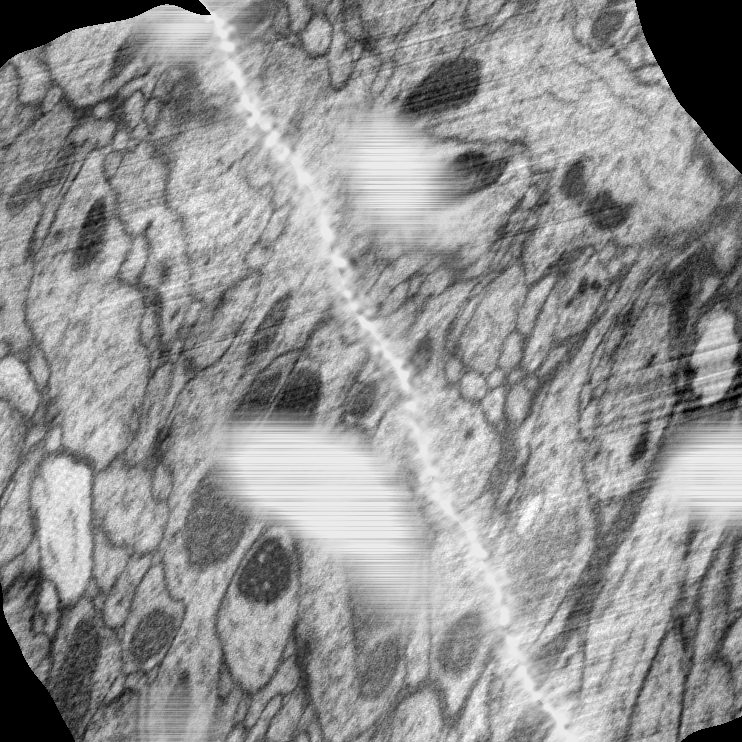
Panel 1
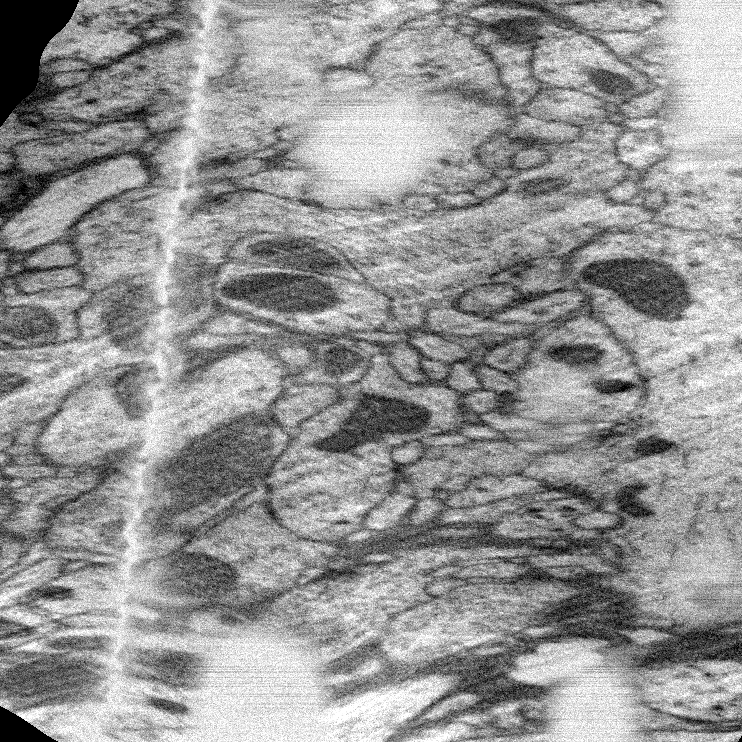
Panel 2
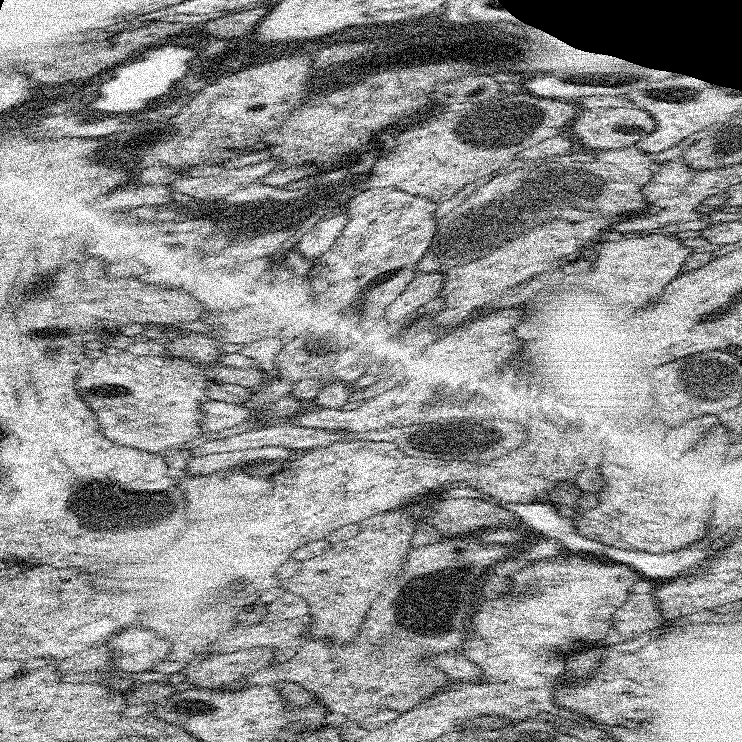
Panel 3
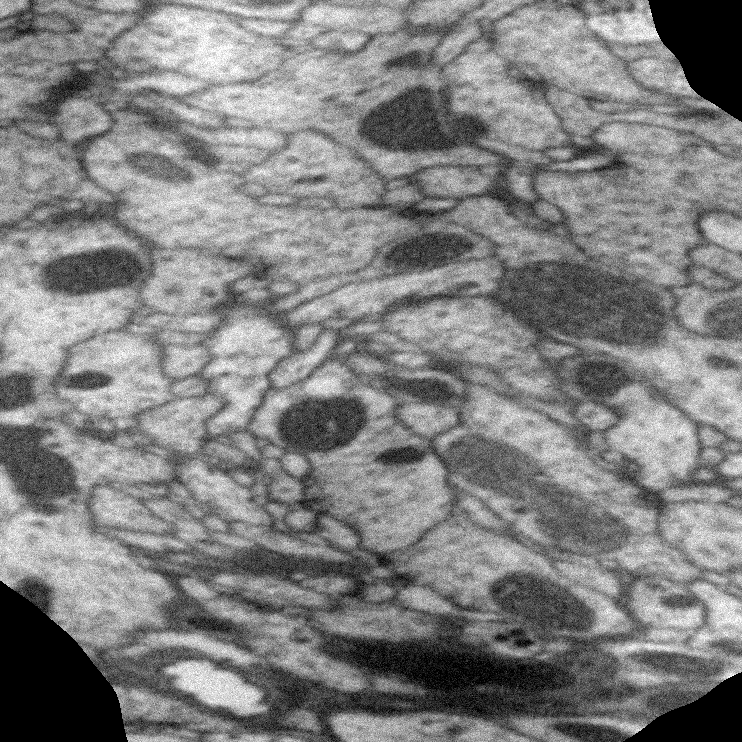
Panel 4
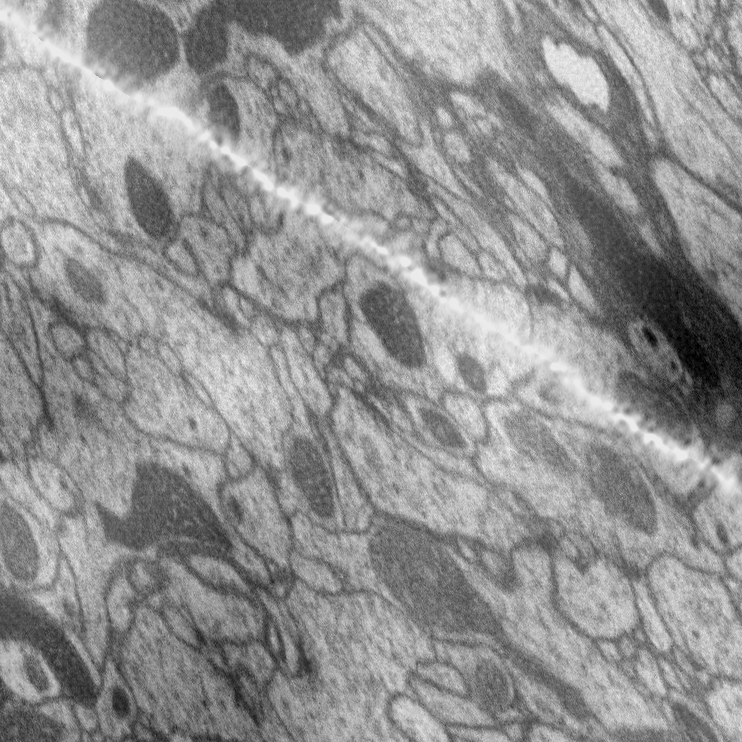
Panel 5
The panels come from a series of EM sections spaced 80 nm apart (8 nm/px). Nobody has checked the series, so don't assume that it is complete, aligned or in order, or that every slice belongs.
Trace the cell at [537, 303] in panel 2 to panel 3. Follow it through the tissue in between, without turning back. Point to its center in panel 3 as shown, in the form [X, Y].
[215, 461]

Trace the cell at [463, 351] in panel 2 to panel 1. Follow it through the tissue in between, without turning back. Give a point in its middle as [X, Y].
[400, 270]

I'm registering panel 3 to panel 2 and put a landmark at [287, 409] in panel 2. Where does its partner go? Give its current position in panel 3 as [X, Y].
[422, 291]

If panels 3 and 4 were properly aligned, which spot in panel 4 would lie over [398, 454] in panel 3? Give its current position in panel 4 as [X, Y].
[379, 252]

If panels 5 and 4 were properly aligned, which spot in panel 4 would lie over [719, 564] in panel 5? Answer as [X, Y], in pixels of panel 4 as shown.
[693, 582]

